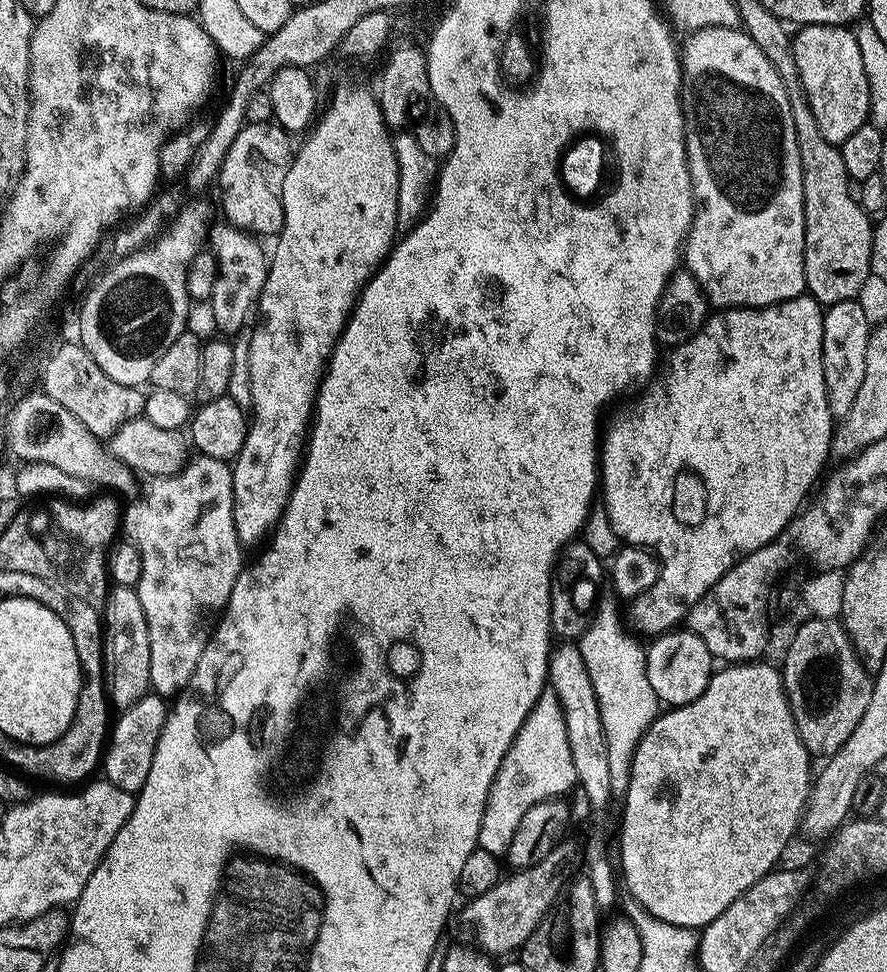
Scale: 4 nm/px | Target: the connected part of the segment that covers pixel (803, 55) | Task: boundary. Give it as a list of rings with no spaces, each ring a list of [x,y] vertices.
[[[805,24],[793,35],[792,44],[802,78],[799,91],[808,100],[822,138],[839,146],[870,116],[868,79],[864,76],[864,59],[855,31],[839,24]]]

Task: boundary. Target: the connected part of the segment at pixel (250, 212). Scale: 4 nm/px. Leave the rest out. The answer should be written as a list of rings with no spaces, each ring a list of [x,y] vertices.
[[[275,122],[245,123],[241,127],[218,175],[220,204],[224,207],[223,219],[227,223],[260,238],[275,237],[283,230],[282,182],[286,182],[286,170],[291,166],[294,155],[294,144],[288,140],[291,140],[289,133]]]

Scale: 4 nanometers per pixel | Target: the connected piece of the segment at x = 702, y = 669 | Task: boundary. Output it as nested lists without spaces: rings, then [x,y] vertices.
[[[669,630],[663,634],[657,635],[656,640],[646,648],[646,659],[648,661],[648,677],[650,678],[650,686],[654,690],[657,701],[664,706],[679,706],[694,702],[706,690],[708,683],[712,681],[714,675],[714,657],[710,654],[710,650],[706,650],[706,642],[702,642],[702,638],[698,638],[698,634],[687,630]]]

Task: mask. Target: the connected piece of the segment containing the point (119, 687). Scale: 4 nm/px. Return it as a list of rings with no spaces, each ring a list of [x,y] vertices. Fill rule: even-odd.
[[[116,584],[109,591],[102,611],[104,625],[104,687],[111,707],[123,710],[134,706],[149,695],[148,683],[154,677],[150,662],[150,630],[146,626],[146,610],[138,598],[135,587]]]

